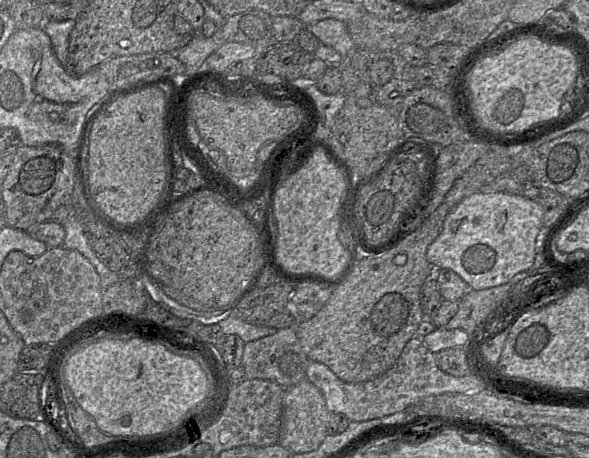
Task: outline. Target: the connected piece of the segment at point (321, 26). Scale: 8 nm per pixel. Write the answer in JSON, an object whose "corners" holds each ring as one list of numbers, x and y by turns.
{"corners":[[324,19,305,28,309,28,322,45,335,49,342,58,348,57,355,49,347,24,340,20]]}

